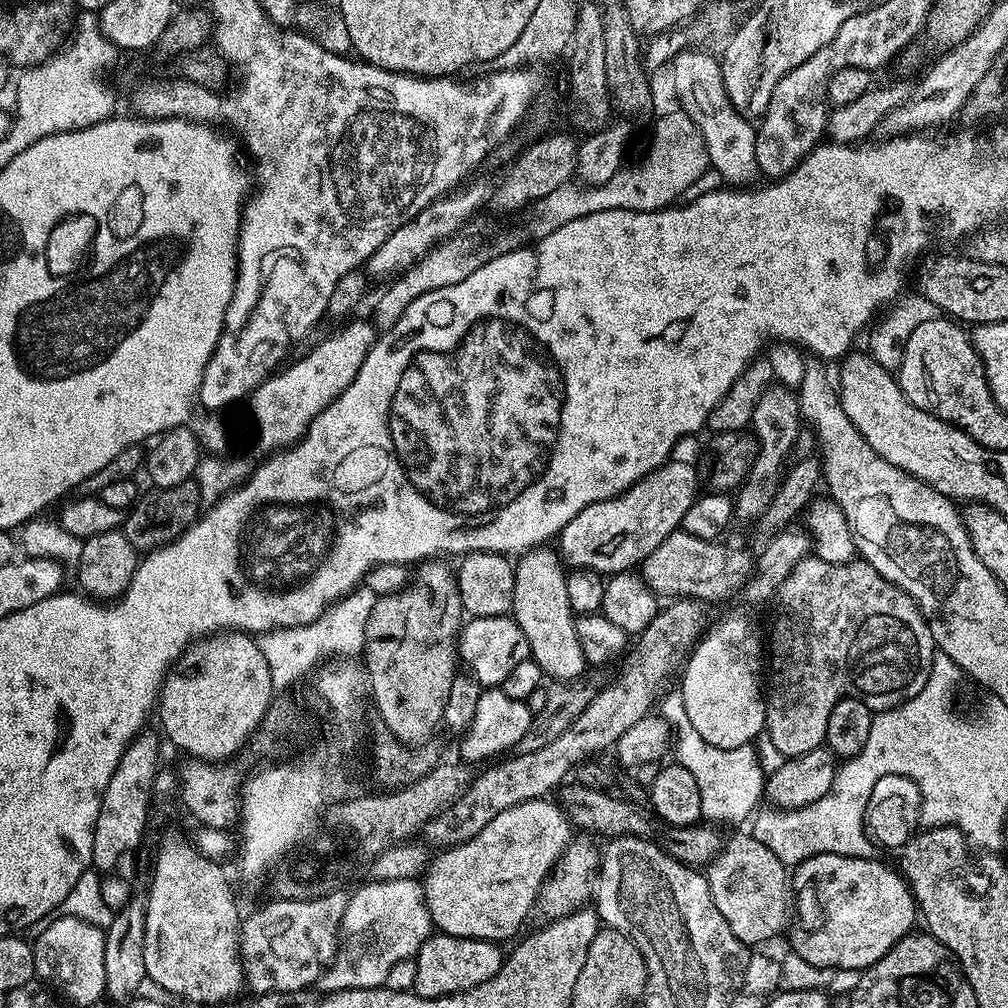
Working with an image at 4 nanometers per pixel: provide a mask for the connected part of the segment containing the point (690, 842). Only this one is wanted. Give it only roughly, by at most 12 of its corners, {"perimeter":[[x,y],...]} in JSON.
{"perimeter":[[568,782],[558,803],[581,833],[651,838],[707,866],[722,837],[708,822],[665,824],[611,791]]}

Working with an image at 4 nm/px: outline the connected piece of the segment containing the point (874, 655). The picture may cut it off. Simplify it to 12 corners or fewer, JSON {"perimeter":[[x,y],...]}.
{"perimeter":[[809,554],[776,592],[766,737],[914,698],[938,651],[863,558]]}

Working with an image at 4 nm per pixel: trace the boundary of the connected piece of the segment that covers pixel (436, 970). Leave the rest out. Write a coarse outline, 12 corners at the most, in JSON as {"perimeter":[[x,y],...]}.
{"perimeter":[[433,934],[414,957],[422,998],[498,974],[501,945]]}

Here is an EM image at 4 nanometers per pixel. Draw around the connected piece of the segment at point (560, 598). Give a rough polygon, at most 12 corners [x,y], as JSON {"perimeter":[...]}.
{"perimeter":[[515,561],[510,615],[549,681],[586,671],[565,565]]}

